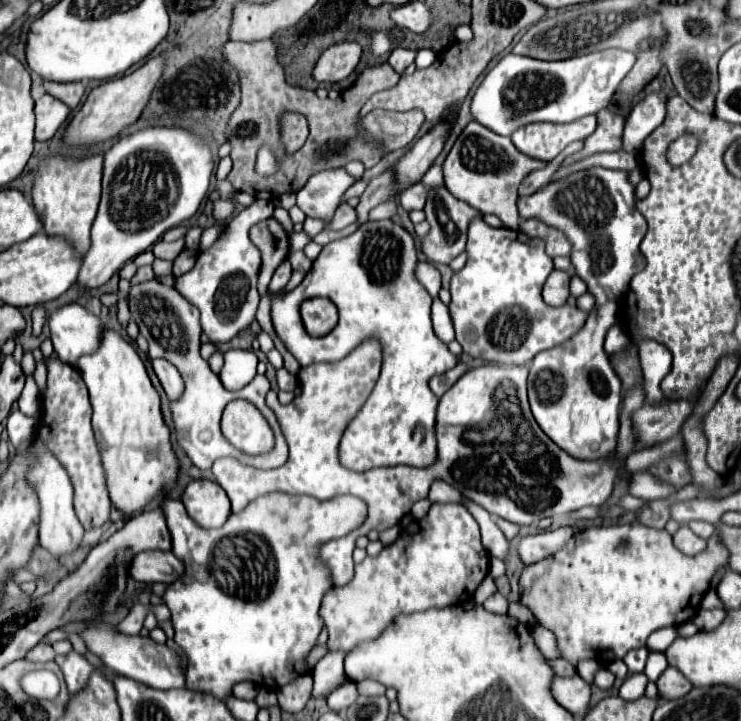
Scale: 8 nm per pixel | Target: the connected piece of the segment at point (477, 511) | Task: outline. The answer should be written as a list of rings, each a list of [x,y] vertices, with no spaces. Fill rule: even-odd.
[[[472,501],[466,503],[466,509],[474,515],[474,519],[478,521],[478,525],[482,529],[482,545],[484,545],[484,549],[494,557],[504,559],[504,555],[508,551],[508,541],[506,541],[504,533],[498,529],[498,525],[492,521],[490,513],[486,509],[482,509],[480,505],[472,503]]]

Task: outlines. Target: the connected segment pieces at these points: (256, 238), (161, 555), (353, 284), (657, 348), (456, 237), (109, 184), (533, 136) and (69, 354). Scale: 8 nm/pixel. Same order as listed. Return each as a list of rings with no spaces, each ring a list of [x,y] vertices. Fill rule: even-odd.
[[[270,217],[250,229],[250,239],[262,253],[258,292],[260,295],[266,295],[278,263],[282,263],[289,253],[289,235],[286,235],[286,231],[282,229],[282,225],[278,221],[274,221]]]
[[[144,551],[134,557],[130,575],[142,583],[174,583],[186,571],[172,551]]]
[[[368,221],[362,223],[352,235],[328,243],[318,259],[314,261],[310,273],[304,277],[304,281],[286,293],[284,297],[276,297],[272,303],[272,323],[286,345],[286,349],[296,357],[296,361],[302,367],[308,367],[312,363],[334,363],[344,359],[354,347],[358,347],[362,341],[374,337],[380,339],[384,359],[382,359],[382,371],[378,377],[376,387],[372,389],[366,403],[356,413],[356,419],[352,419],[344,431],[342,443],[340,443],[340,463],[354,471],[368,471],[376,467],[392,467],[392,465],[410,465],[410,467],[428,467],[436,459],[436,439],[434,439],[434,419],[436,419],[436,407],[438,397],[430,391],[428,381],[434,375],[450,371],[458,359],[448,351],[448,347],[434,335],[432,319],[430,319],[430,307],[432,297],[424,287],[420,287],[416,279],[416,245],[414,237],[402,229],[400,225],[392,221]],[[308,297],[330,297],[330,301],[338,307],[340,321],[338,327],[330,331],[330,335],[324,337],[310,337],[306,332],[302,319],[300,319],[300,305]],[[416,425],[424,427],[424,439],[414,441],[414,429]]]
[[[636,337],[636,345],[644,373],[644,389],[648,393],[648,403],[660,403],[664,401],[664,395],[658,385],[671,369],[672,355],[664,345],[652,339]]]
[[[440,187],[440,189],[432,189],[432,199],[426,201],[424,213],[426,213],[426,221],[430,223],[430,231],[420,239],[420,251],[426,255],[430,263],[448,265],[464,251],[468,223],[472,217],[478,215],[478,211],[468,207],[468,203],[458,201],[454,195],[450,195],[446,187]]]
[[[144,127],[128,137],[122,137],[104,155],[104,179],[102,179],[102,201],[98,215],[92,225],[92,243],[84,257],[78,285],[88,289],[104,285],[124,263],[146,251],[160,239],[168,229],[188,221],[200,207],[208,193],[210,177],[214,169],[214,155],[208,143],[190,129],[184,127]]]
[[[596,115],[582,117],[572,123],[530,123],[526,127],[518,127],[510,139],[518,151],[532,159],[552,161],[560,149],[566,149],[574,141],[586,139],[596,129]]]
[[[68,303],[54,309],[48,317],[50,339],[54,351],[64,359],[64,363],[74,365],[78,357],[96,351],[100,335],[100,319],[88,313],[78,303]]]

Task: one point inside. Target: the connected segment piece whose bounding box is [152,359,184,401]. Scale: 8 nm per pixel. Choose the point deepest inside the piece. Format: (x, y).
(168, 374)

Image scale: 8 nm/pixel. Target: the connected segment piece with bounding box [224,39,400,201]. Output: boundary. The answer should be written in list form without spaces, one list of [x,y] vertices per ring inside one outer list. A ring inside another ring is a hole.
[[[270,39],[268,41],[252,41],[252,43],[228,41],[224,47],[224,55],[240,71],[240,77],[242,77],[242,81],[240,81],[242,103],[230,117],[230,123],[226,129],[228,141],[232,143],[230,157],[234,161],[234,167],[228,173],[228,181],[234,185],[234,189],[250,193],[256,199],[274,201],[274,197],[278,197],[282,193],[300,191],[304,187],[304,183],[308,181],[308,177],[322,169],[344,167],[350,159],[362,161],[366,169],[370,169],[378,163],[378,151],[358,139],[356,123],[358,123],[358,113],[360,113],[362,105],[376,91],[390,89],[398,83],[400,75],[388,63],[366,69],[364,73],[360,73],[360,77],[356,79],[356,83],[350,89],[342,91],[336,101],[330,101],[330,99],[318,99],[316,93],[286,83],[284,67],[278,59],[278,47]],[[282,113],[300,113],[308,119],[308,125],[310,125],[310,135],[308,135],[304,147],[298,149],[294,155],[286,155],[286,149],[280,143]],[[264,143],[270,143],[274,147],[276,155],[280,155],[280,171],[270,179],[258,177],[254,171],[258,147]]]

